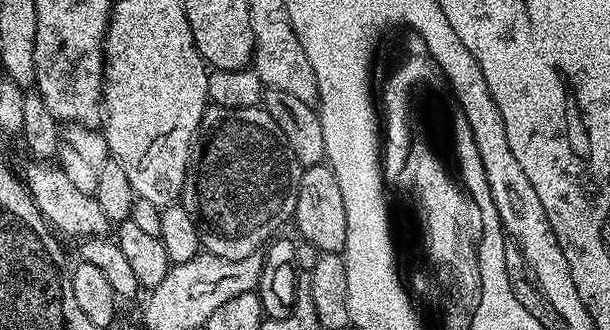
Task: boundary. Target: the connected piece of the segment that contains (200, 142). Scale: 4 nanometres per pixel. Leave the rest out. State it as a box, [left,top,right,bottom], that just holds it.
[179,104,302,259]

